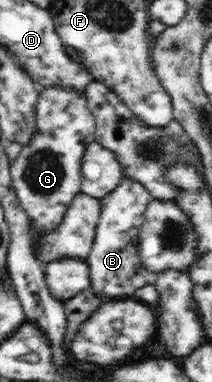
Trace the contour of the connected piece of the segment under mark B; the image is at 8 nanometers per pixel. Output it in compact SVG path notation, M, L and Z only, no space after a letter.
M122 176L118 187L101 200L96 237L86 259L89 265L89 285L94 293L106 297L132 297L138 287L153 283L156 279L157 274L144 269L137 249L145 211L152 200L153 195L129 176Z

